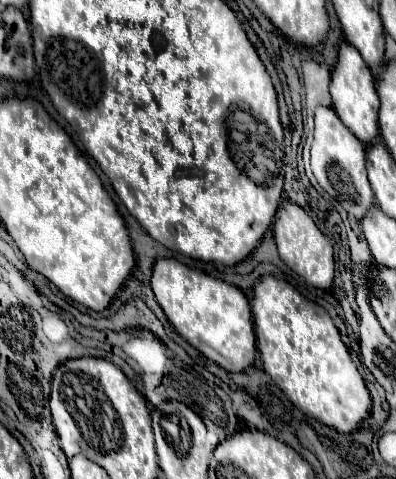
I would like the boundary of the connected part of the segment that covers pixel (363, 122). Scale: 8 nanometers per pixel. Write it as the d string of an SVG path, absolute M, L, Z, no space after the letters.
M347 41L339 43L339 47L337 47L337 63L335 63L333 73L331 73L331 97L333 97L333 109L339 115L339 119L363 143L369 145L379 133L379 125L377 125L379 97L377 97L377 91L375 91L375 79L373 79L369 67L367 67L367 63L359 55L359 51Z

